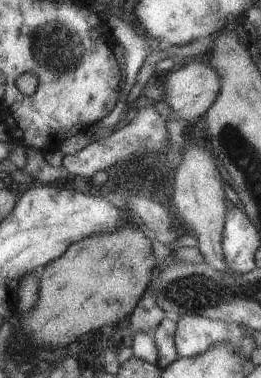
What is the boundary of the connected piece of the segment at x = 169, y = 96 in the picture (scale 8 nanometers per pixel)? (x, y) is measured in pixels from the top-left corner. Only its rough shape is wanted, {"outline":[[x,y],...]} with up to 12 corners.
{"outline":[[204,58],[171,72],[162,84],[170,119],[203,117],[221,88]]}

